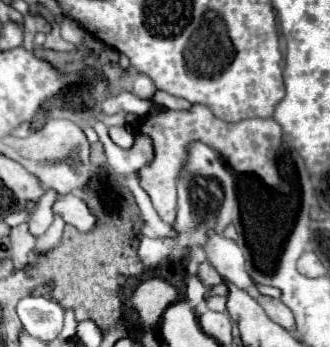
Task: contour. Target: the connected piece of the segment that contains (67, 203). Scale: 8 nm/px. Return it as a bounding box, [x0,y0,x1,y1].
[52,194,94,232]

